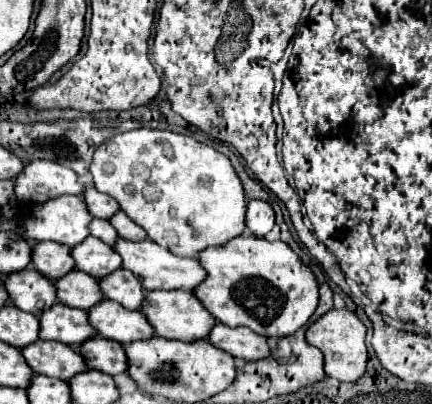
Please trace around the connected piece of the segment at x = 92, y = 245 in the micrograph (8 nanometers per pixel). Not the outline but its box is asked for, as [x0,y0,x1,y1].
[70,235,122,277]

